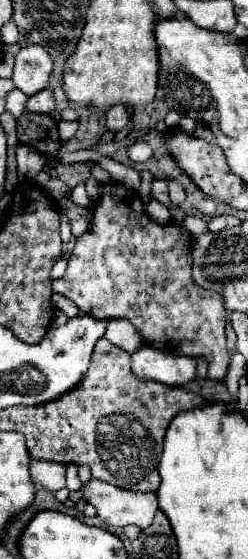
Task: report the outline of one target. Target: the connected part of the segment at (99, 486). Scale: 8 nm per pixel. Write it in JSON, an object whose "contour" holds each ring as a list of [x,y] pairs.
{"contour":[[[94,478],[82,488],[82,496],[96,506],[98,516],[108,526],[136,524],[140,528],[148,528],[158,512],[158,498],[154,492],[130,492]]]}

